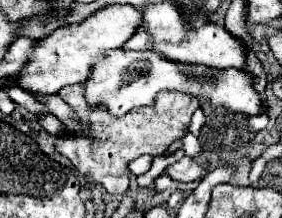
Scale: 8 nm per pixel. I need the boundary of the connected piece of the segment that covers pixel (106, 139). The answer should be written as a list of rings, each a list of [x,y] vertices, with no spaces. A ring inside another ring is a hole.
[[[67,85],[67,89],[59,91],[61,99],[71,105],[73,113],[81,117],[83,123],[91,127],[89,135],[67,135],[57,137],[57,151],[63,153],[75,169],[85,175],[89,181],[103,185],[109,193],[123,195],[129,189],[129,161],[137,159],[139,155],[161,155],[167,151],[167,147],[181,139],[185,131],[189,131],[191,115],[195,109],[199,109],[197,97],[187,97],[187,93],[171,93],[163,91],[159,97],[155,97],[155,103],[149,107],[137,107],[131,109],[125,117],[113,117],[107,113],[107,109],[89,109],[87,101],[83,97],[83,85]],[[99,117],[99,125],[93,123],[93,119]]]

